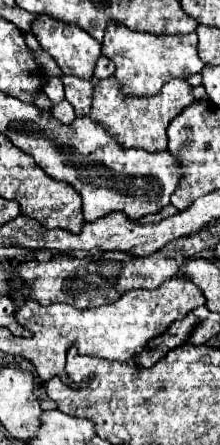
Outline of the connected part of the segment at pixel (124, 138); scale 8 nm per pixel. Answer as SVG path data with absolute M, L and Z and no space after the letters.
M107 77L103 81L95 81L91 117L107 127L107 131L115 135L123 147L139 147L153 153L167 149L167 125L191 103L195 103L193 87L183 79L167 81L163 89L153 97L127 97L121 93L117 81L113 77Z

